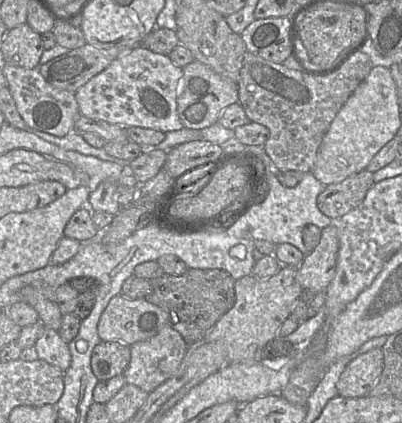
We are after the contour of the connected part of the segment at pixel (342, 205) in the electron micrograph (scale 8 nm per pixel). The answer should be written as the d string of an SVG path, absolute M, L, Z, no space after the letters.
M361 170L340 183L325 186L317 197L317 206L328 217L338 219L358 207L374 184L374 173Z

